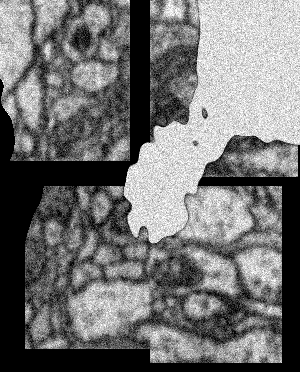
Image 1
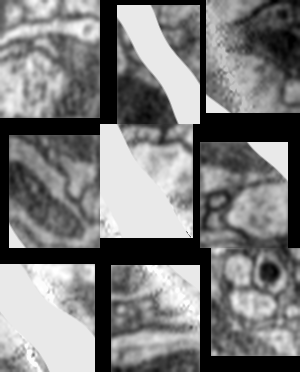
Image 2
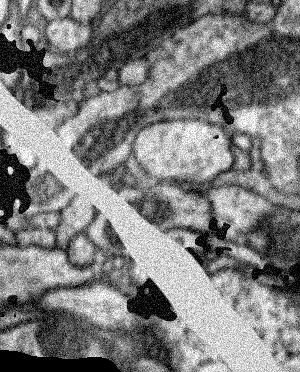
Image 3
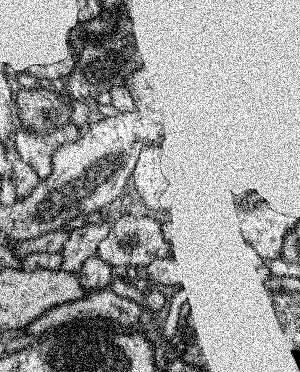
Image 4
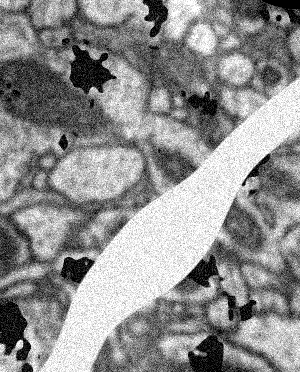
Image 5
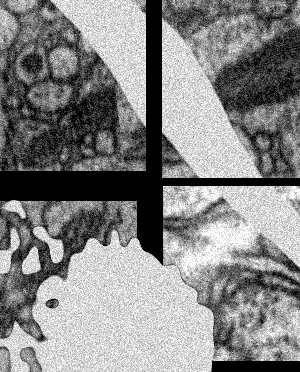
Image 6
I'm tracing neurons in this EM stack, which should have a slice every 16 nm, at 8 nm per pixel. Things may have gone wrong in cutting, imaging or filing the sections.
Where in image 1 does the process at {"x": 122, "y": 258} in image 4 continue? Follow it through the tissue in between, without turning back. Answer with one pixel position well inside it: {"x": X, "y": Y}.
{"x": 179, "y": 273}

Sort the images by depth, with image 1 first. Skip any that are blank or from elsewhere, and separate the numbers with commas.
1, 3, 2, 6, 5, 4

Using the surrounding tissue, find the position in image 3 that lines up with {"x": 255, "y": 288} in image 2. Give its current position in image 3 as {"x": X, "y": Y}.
{"x": 67, "y": 17}

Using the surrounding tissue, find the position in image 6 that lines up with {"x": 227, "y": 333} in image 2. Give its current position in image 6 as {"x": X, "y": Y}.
{"x": 71, "y": 127}

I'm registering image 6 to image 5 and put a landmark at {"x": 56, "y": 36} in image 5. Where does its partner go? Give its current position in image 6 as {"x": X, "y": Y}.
{"x": 271, "y": 5}

